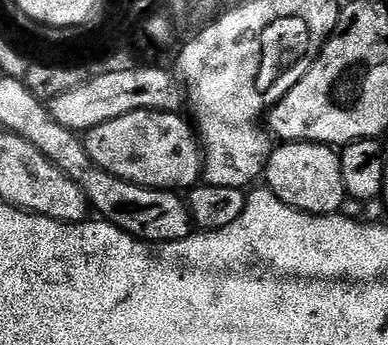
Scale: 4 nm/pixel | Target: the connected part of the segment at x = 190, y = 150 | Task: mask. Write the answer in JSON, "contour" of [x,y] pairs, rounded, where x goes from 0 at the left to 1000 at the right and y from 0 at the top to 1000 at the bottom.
{"contour":[[[415,319],[335,325],[224,380],[216,426],[250,481],[314,522],[399,551],[482,557],[526,513],[526,441],[497,357],[477,342]]]}

